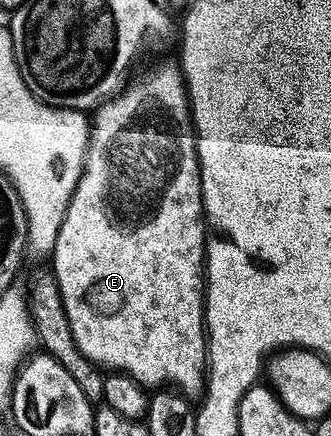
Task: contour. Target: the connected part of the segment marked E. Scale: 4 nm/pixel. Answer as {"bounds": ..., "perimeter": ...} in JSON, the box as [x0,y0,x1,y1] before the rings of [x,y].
{"bounds":[51,65,209,399],"perimeter":[[[157,65],[150,73],[145,73],[137,82],[126,84],[125,88],[111,101],[106,101],[96,110],[91,121],[89,149],[85,152],[85,170],[77,184],[71,207],[65,216],[59,239],[55,243],[51,260],[51,274],[58,283],[63,307],[70,320],[71,334],[79,351],[102,371],[112,371],[135,379],[146,390],[161,391],[172,387],[181,396],[201,399],[205,396],[207,374],[209,372],[209,351],[207,348],[207,326],[205,323],[205,204],[201,190],[201,164],[197,154],[197,133],[193,129],[193,112],[189,106],[189,93],[185,89],[185,78],[178,66]]]}

